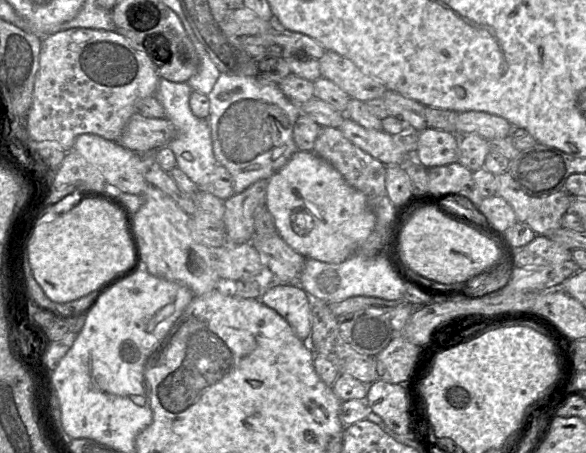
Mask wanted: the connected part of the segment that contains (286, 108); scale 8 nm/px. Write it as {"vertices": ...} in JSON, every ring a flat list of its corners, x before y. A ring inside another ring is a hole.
{"vertices":[[222,73,208,97,210,115,207,121,211,131,213,154,217,165,223,166,231,174,235,194,243,192,258,180,269,180,298,151,293,139,293,128,301,112,297,104,290,101,277,84,254,76,230,76]]}

